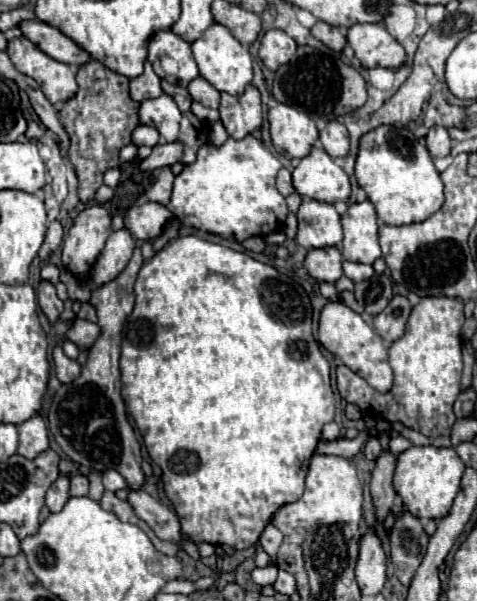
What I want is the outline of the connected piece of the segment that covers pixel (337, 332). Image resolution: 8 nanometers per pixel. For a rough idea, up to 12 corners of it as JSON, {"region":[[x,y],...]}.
{"region":[[342,301],[318,341],[376,391],[392,389],[382,337]]}

